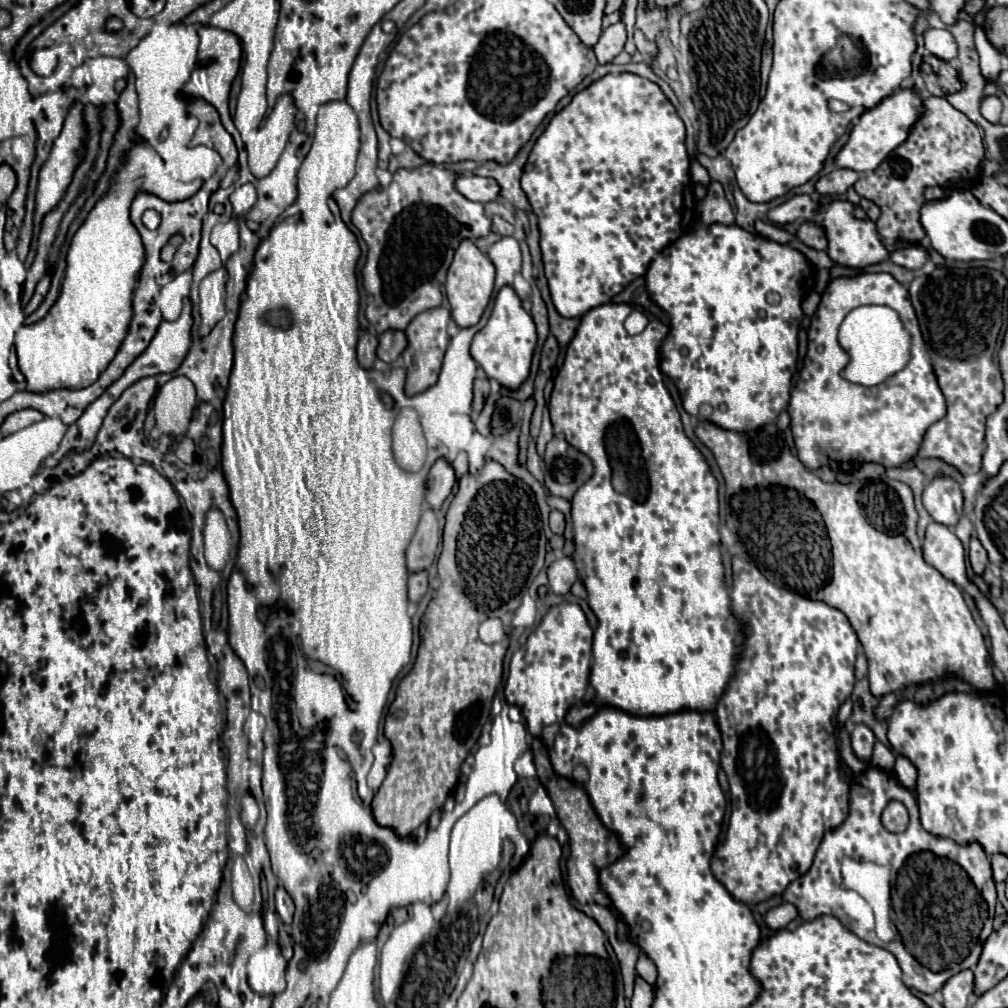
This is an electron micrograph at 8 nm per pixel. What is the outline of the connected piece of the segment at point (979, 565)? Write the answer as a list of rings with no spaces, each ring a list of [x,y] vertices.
[[[971,536],[971,548],[969,548],[969,560],[973,566],[975,574],[983,574],[985,566],[987,566],[987,552],[981,546],[981,542],[977,540],[977,536]]]

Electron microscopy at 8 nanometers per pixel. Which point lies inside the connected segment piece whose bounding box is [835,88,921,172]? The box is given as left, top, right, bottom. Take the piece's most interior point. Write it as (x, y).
(881, 129)

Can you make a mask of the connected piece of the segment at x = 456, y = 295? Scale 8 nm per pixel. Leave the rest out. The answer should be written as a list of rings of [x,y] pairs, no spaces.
[[[463,240],[455,252],[455,258],[445,282],[445,294],[451,304],[451,318],[459,328],[475,326],[481,320],[493,292],[493,280],[495,280],[495,266],[491,264],[491,260],[471,240]]]

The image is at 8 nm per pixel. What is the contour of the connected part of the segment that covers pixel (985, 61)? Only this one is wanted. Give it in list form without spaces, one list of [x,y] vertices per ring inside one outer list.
[[[979,28],[975,32],[975,46],[977,46],[977,52],[979,52],[979,68],[981,68],[981,74],[987,80],[987,84],[983,88],[983,94],[985,96],[997,94],[997,90],[999,90],[997,78],[999,78],[999,72],[1003,70],[1001,54],[989,44],[983,28]]]

